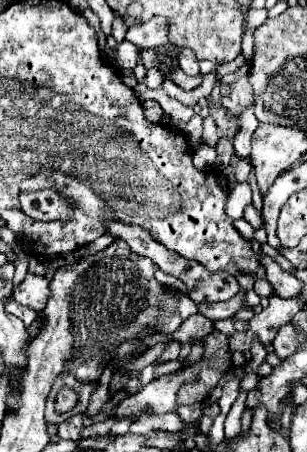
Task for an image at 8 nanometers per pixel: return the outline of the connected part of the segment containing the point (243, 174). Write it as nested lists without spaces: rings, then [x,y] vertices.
[[[233,154],[233,156],[231,156],[231,166],[233,166],[233,170],[235,170],[235,178],[237,178],[237,182],[245,182],[245,180],[249,180],[249,170],[251,170],[249,160],[237,158],[237,154]]]

